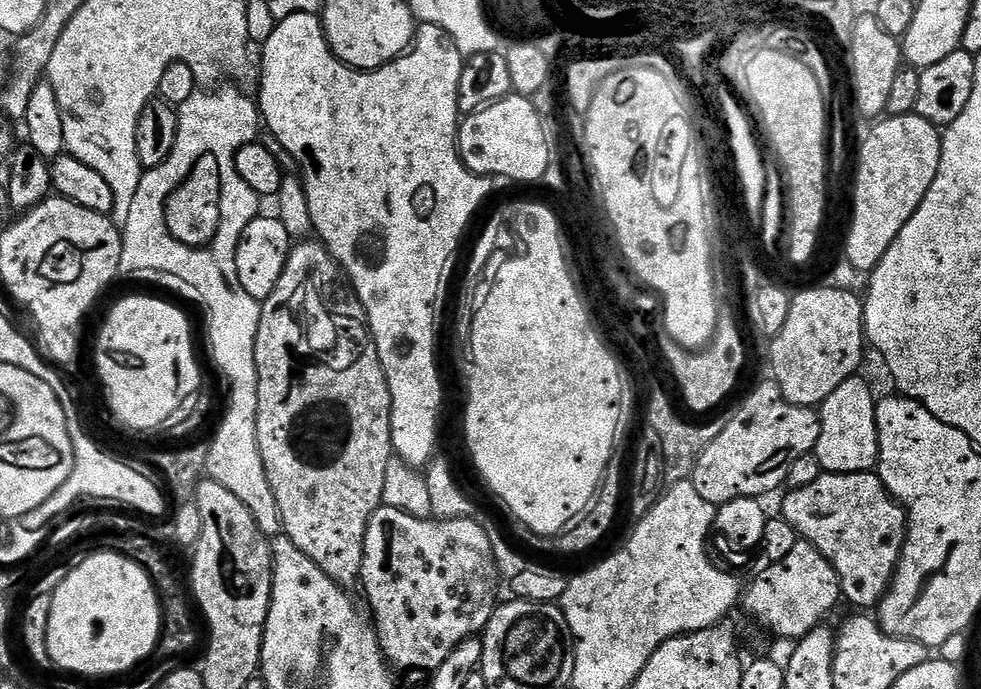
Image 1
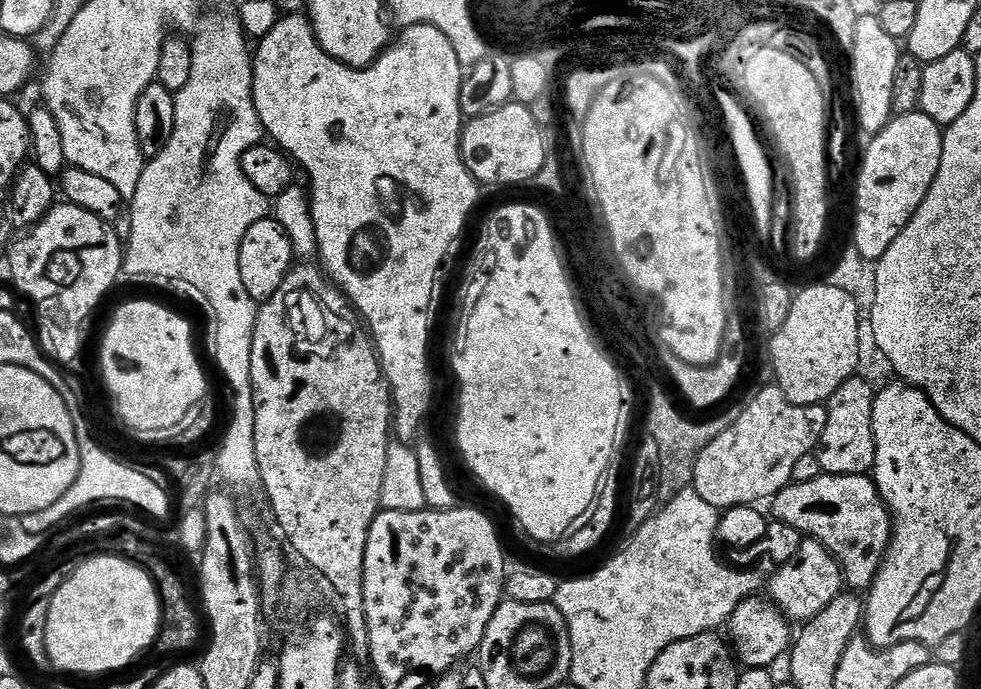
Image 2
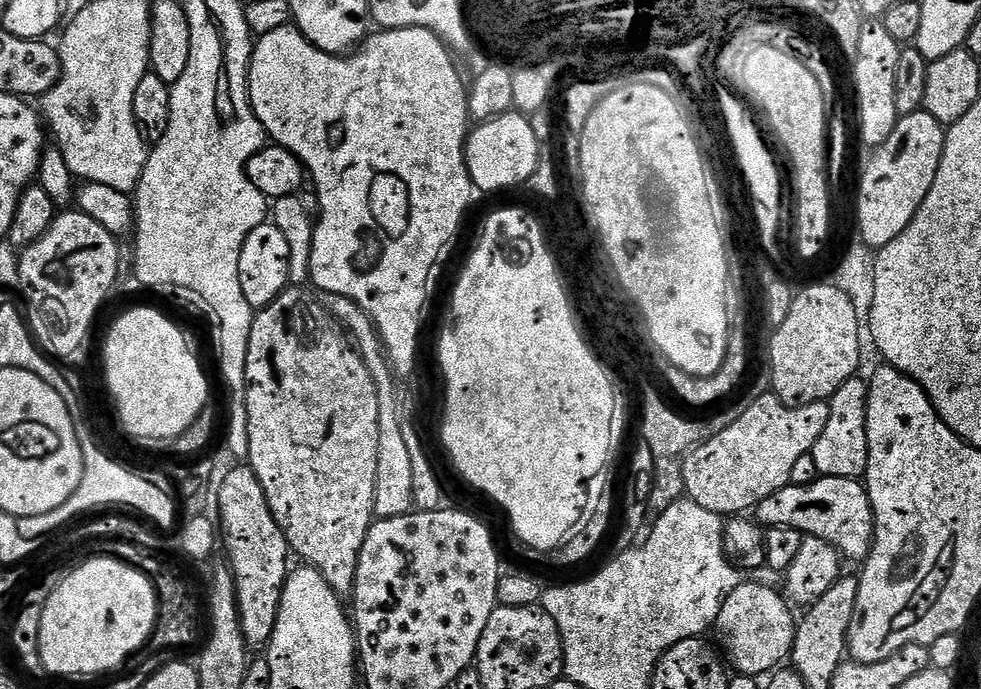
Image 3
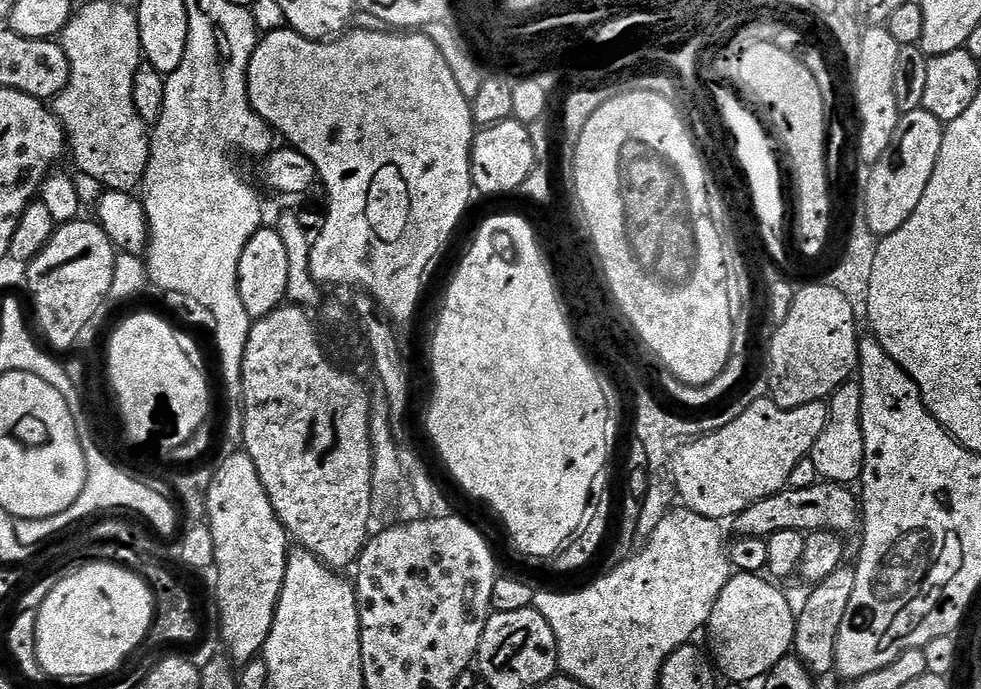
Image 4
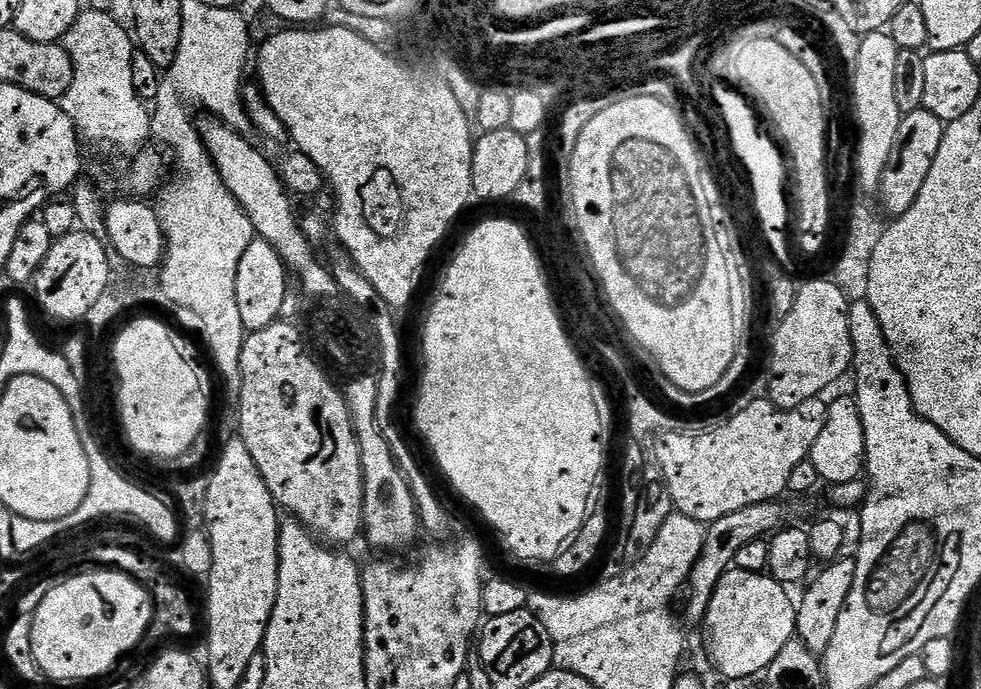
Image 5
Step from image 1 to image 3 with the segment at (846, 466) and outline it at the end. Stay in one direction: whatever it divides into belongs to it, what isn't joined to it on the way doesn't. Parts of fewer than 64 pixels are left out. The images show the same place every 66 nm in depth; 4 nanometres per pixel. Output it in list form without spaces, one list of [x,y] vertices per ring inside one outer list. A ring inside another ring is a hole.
[[[853,378],[846,381],[828,401],[830,418],[826,418],[826,430],[818,434],[810,455],[821,476],[860,480],[868,461],[868,439],[866,438],[866,410],[868,409],[868,380]]]

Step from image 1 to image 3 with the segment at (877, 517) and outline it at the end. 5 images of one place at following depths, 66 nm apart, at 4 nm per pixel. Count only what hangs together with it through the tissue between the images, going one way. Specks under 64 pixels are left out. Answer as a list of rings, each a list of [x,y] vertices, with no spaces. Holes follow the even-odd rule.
[[[821,476],[810,486],[787,484],[782,490],[770,494],[754,510],[754,516],[765,529],[790,526],[805,536],[822,538],[839,550],[845,561],[868,559],[872,541],[876,538],[876,523],[870,506],[868,489],[860,480]]]

